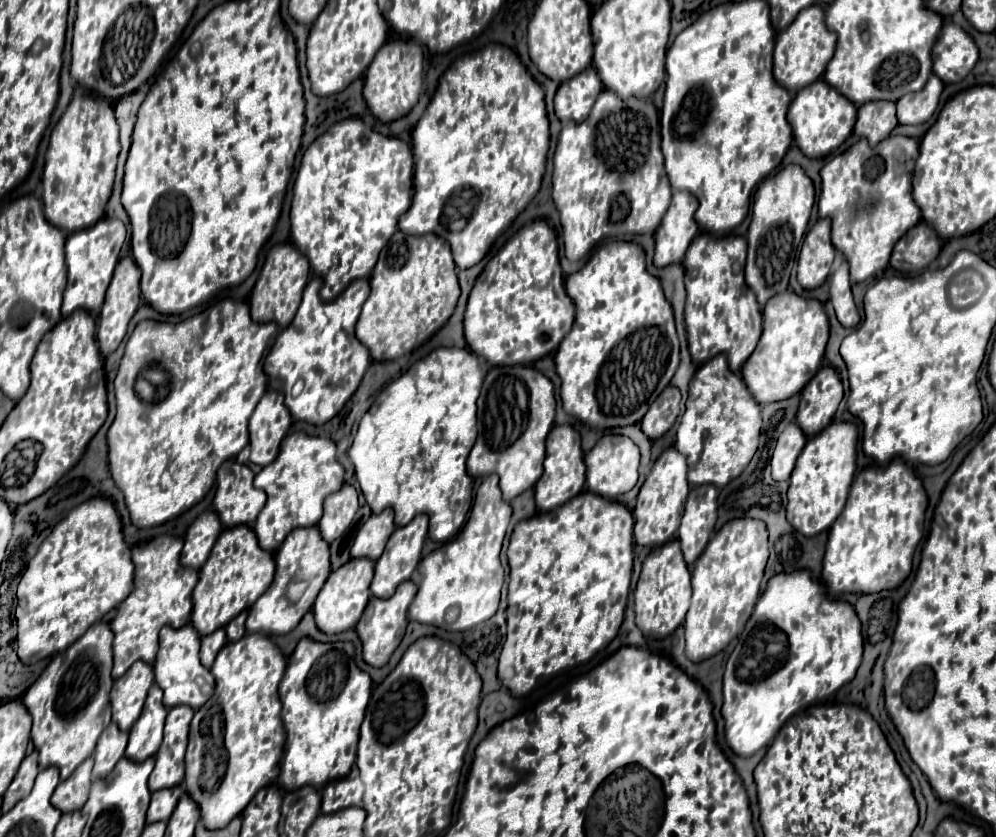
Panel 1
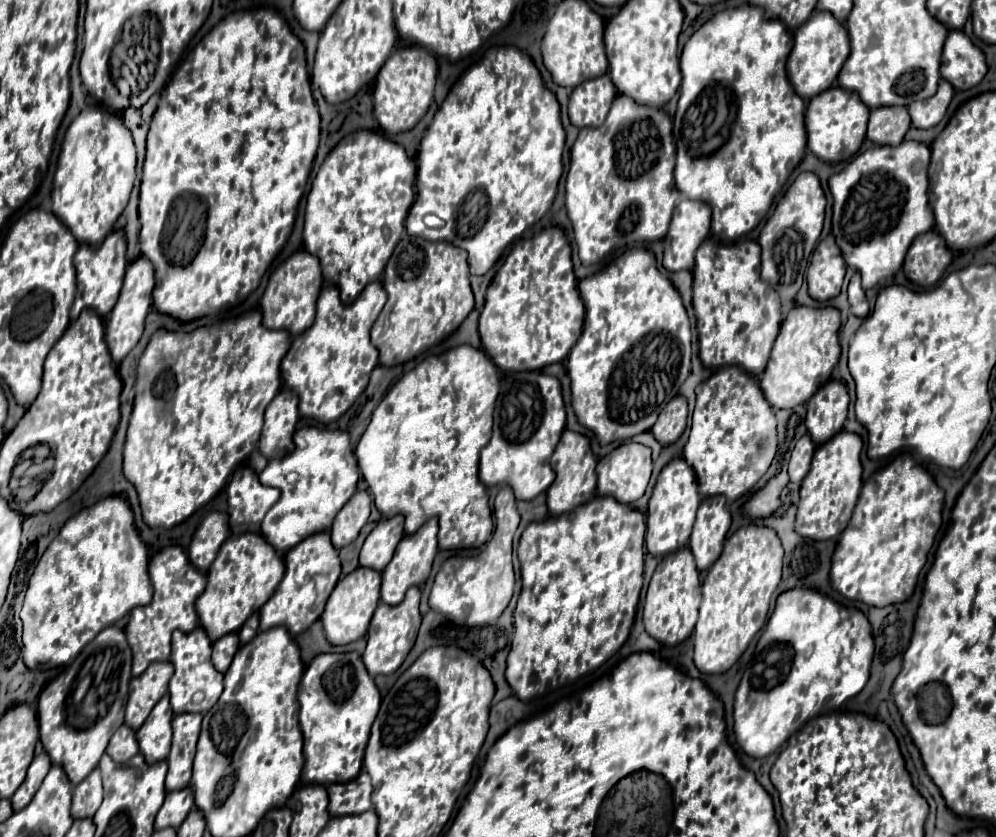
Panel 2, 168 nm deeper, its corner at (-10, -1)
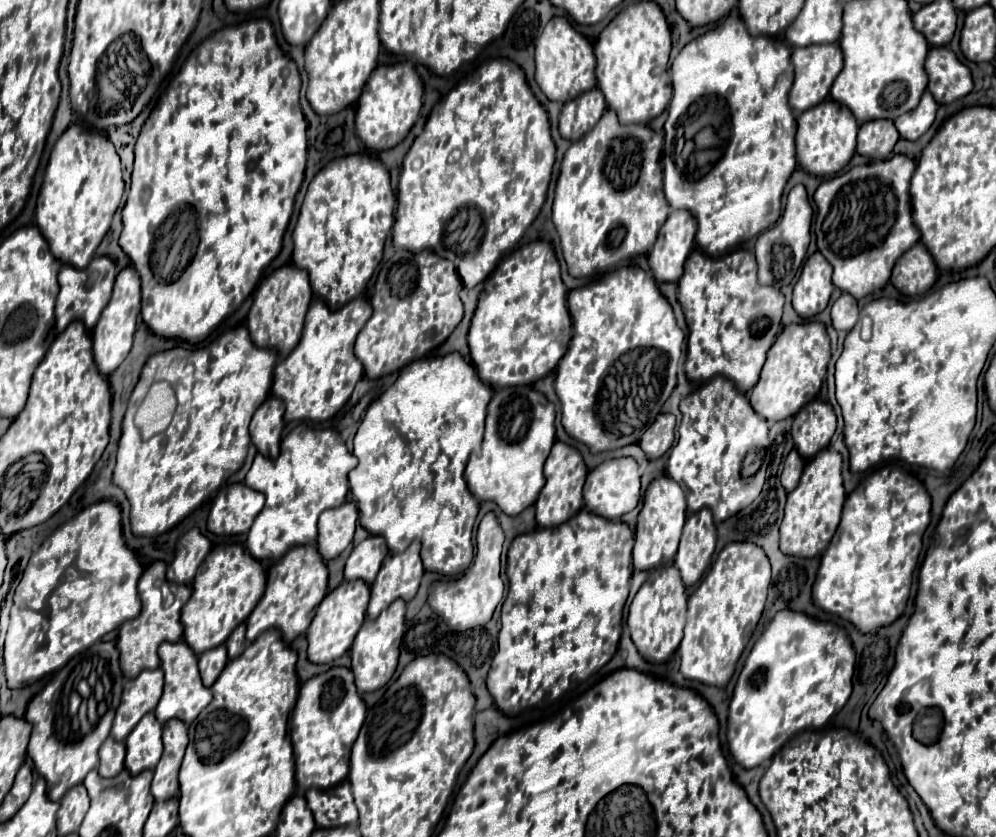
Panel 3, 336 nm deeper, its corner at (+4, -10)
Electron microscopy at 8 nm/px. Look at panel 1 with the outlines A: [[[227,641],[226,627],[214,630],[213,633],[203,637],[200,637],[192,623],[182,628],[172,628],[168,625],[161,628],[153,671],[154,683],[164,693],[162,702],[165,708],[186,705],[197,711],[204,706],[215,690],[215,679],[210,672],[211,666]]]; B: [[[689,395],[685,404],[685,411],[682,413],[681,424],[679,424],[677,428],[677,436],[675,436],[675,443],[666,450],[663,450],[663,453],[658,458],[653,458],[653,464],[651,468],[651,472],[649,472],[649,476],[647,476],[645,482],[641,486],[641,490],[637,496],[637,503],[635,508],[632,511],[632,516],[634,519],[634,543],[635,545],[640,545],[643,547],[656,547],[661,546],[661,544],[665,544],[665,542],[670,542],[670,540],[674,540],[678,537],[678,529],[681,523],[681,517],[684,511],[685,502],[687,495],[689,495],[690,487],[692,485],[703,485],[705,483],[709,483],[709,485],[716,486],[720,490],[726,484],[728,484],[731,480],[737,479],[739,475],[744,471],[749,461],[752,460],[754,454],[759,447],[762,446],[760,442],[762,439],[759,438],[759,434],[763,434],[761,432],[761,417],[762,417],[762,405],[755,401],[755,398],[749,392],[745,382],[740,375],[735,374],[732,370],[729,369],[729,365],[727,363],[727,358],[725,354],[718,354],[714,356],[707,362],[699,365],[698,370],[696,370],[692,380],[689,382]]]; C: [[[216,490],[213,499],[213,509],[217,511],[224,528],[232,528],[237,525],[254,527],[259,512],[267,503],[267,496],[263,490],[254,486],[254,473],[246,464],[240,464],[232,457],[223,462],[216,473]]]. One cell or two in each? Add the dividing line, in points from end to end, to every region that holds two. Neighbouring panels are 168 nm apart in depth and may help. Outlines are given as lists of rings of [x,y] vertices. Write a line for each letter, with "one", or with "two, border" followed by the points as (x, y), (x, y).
A: two, border (200, 637), (199, 660), (209, 669)
B: two, border (674, 445), (685, 460), (686, 477), (691, 485)
C: one

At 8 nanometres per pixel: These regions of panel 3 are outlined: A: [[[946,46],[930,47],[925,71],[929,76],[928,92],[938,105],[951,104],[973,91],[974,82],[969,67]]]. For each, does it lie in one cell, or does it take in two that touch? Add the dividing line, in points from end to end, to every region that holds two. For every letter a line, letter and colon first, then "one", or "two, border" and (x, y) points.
A: one

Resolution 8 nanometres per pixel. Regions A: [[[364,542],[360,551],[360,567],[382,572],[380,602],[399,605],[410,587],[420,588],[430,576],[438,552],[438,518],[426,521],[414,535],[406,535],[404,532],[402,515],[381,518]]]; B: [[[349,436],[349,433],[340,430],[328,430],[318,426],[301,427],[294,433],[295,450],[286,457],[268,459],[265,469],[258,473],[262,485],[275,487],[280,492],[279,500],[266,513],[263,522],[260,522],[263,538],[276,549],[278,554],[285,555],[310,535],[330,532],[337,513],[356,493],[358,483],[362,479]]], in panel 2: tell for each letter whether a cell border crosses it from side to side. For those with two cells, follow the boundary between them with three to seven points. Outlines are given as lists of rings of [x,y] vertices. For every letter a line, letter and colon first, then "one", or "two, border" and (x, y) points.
A: two, border (405, 535), (396, 545), (392, 557), (382, 572)
B: one

